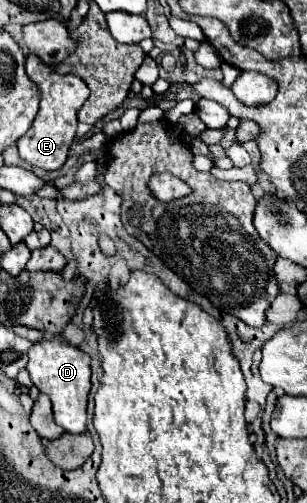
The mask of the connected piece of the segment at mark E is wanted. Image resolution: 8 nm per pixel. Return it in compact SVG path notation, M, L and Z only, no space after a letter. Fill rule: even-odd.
M32 53L26 59L26 73L40 87L42 99L40 99L40 111L32 127L18 139L18 151L26 163L46 169L46 171L56 171L64 165L68 157L70 145L76 137L76 125L78 125L76 113L80 111L84 101L90 97L90 89L80 77L60 75L56 73L56 67L42 63L40 57Z

